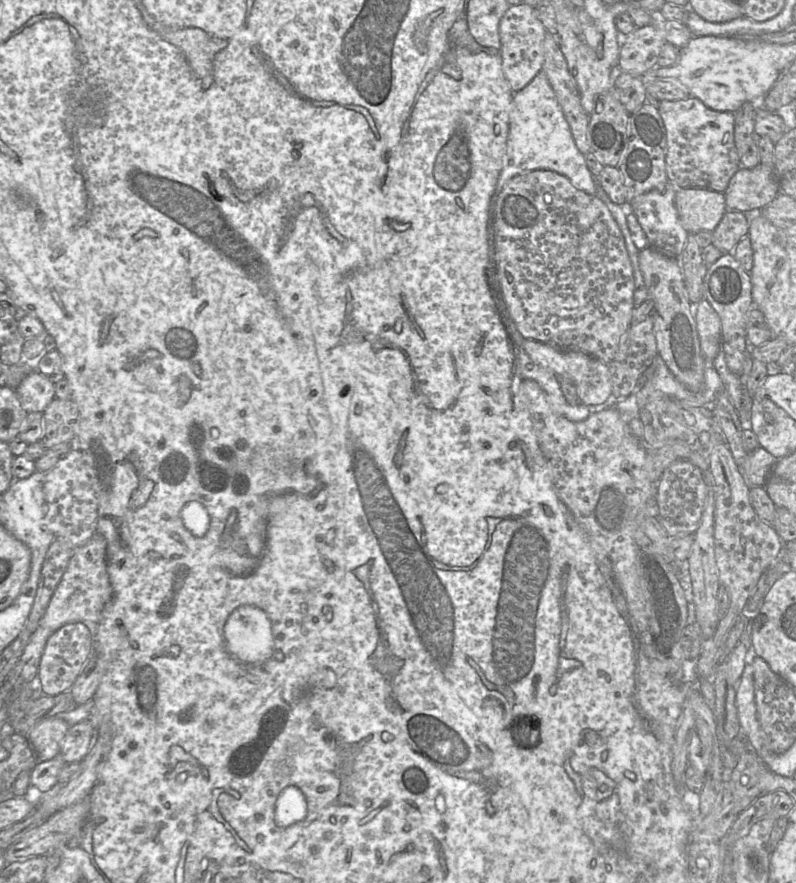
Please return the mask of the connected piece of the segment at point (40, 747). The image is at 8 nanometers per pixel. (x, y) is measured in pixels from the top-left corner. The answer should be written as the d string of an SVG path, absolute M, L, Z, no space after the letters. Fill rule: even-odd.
M57 716L35 724L28 734L28 739L38 762L51 760L60 755L62 742L69 727L65 720Z

